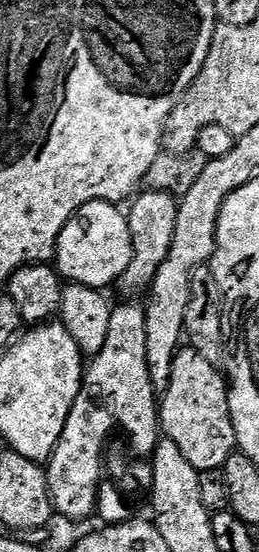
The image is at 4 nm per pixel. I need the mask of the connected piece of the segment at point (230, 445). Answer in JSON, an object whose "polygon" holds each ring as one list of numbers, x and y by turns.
{"polygon":[[191,347,176,352,170,383,158,401,160,428,163,436,169,437,201,473,223,469,226,459,238,449,228,402,229,388,225,374,206,355]]}

